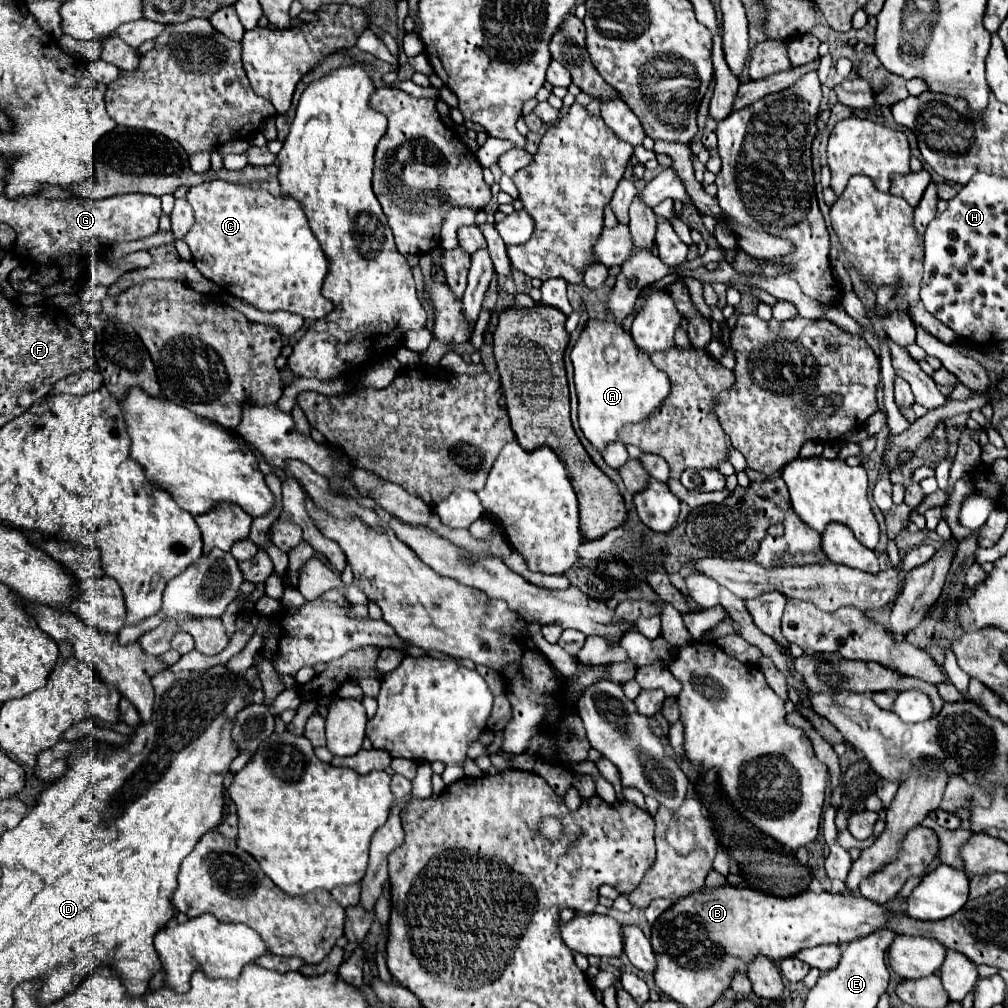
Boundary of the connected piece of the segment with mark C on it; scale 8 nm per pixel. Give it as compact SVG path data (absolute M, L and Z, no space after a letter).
M210 180L188 188L188 204L194 210L196 222L186 234L186 244L192 246L194 266L228 294L246 300L248 304L274 312L288 310L308 320L318 320L332 310L332 302L320 294L322 282L328 272L328 258L324 256L318 240L312 236L308 220L294 198L272 196L262 188L236 186L224 180Z

